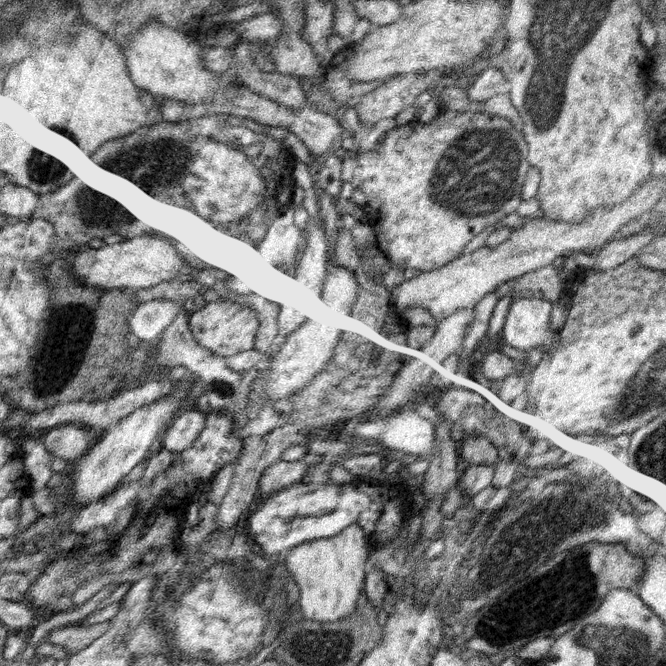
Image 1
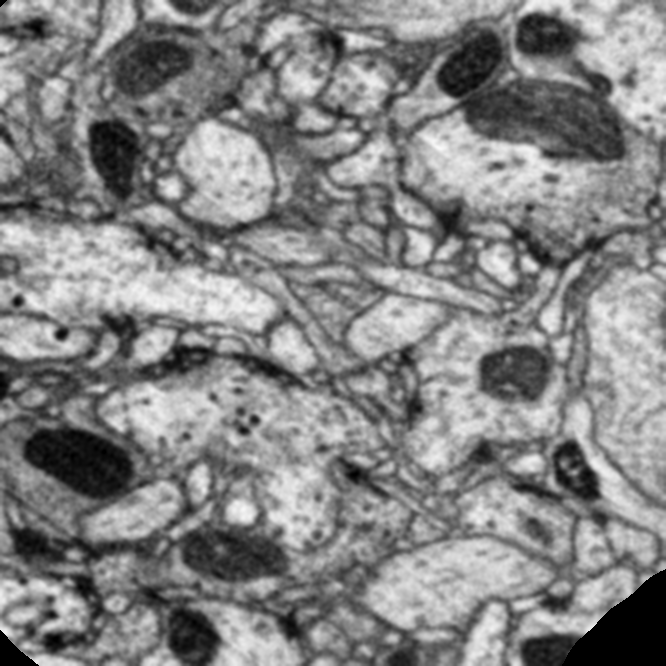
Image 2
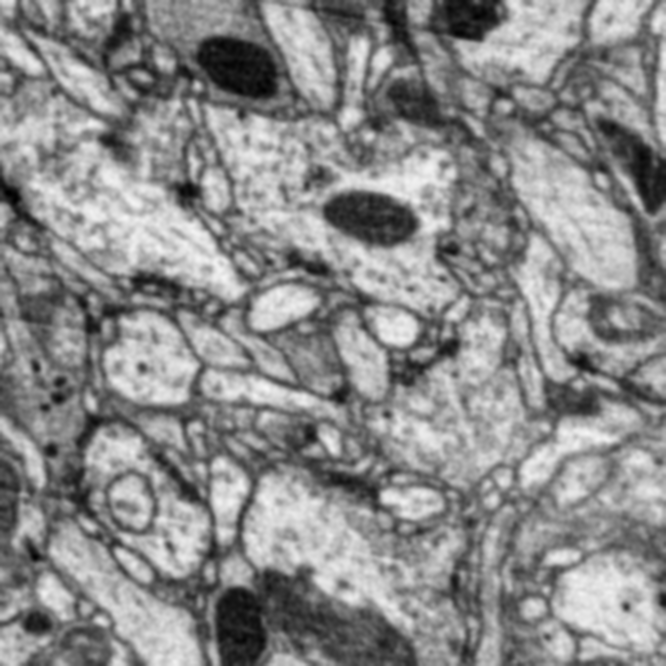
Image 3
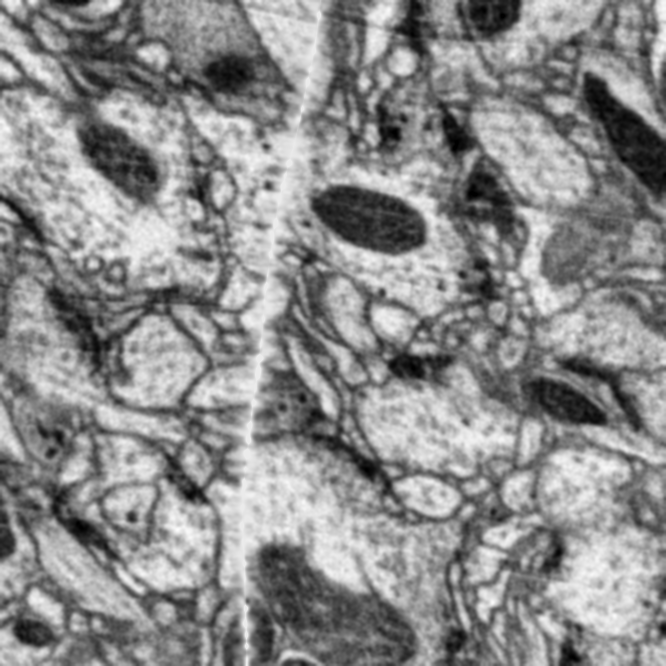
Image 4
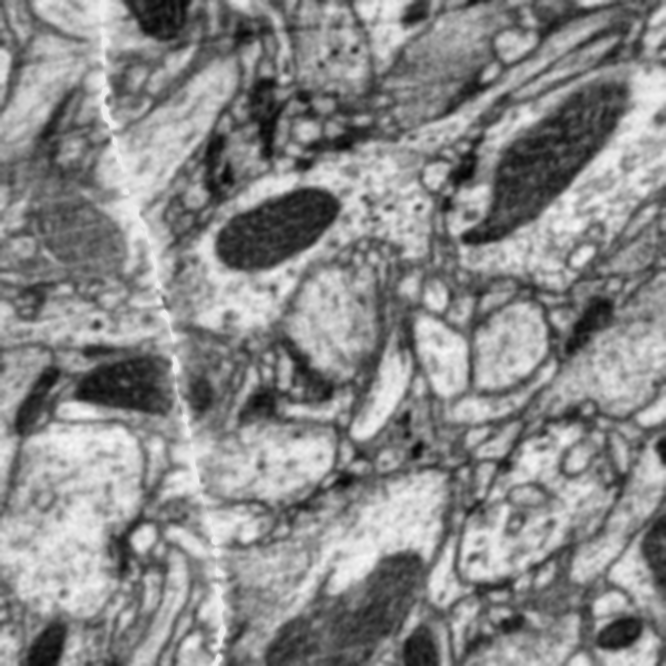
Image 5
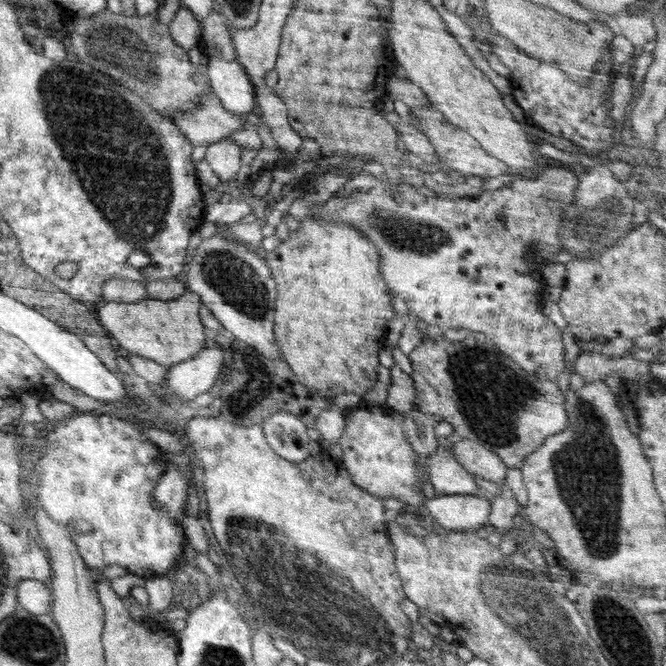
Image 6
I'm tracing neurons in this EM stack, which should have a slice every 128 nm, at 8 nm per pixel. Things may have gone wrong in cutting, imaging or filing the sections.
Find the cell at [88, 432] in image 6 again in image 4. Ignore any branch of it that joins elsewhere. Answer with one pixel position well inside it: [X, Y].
[180, 555]

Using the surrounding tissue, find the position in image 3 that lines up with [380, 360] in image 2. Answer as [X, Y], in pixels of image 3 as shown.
[386, 348]

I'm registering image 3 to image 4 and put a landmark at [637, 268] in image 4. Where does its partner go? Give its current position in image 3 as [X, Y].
[626, 273]

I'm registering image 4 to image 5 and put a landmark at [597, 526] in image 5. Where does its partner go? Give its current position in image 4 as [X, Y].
[61, 535]

